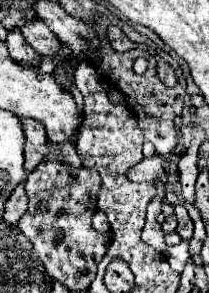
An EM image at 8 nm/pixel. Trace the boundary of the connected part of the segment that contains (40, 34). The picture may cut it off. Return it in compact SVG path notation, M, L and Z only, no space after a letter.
M34 18L28 24L24 24L22 34L38 54L52 56L60 48L60 40L54 36L54 32L40 18Z

